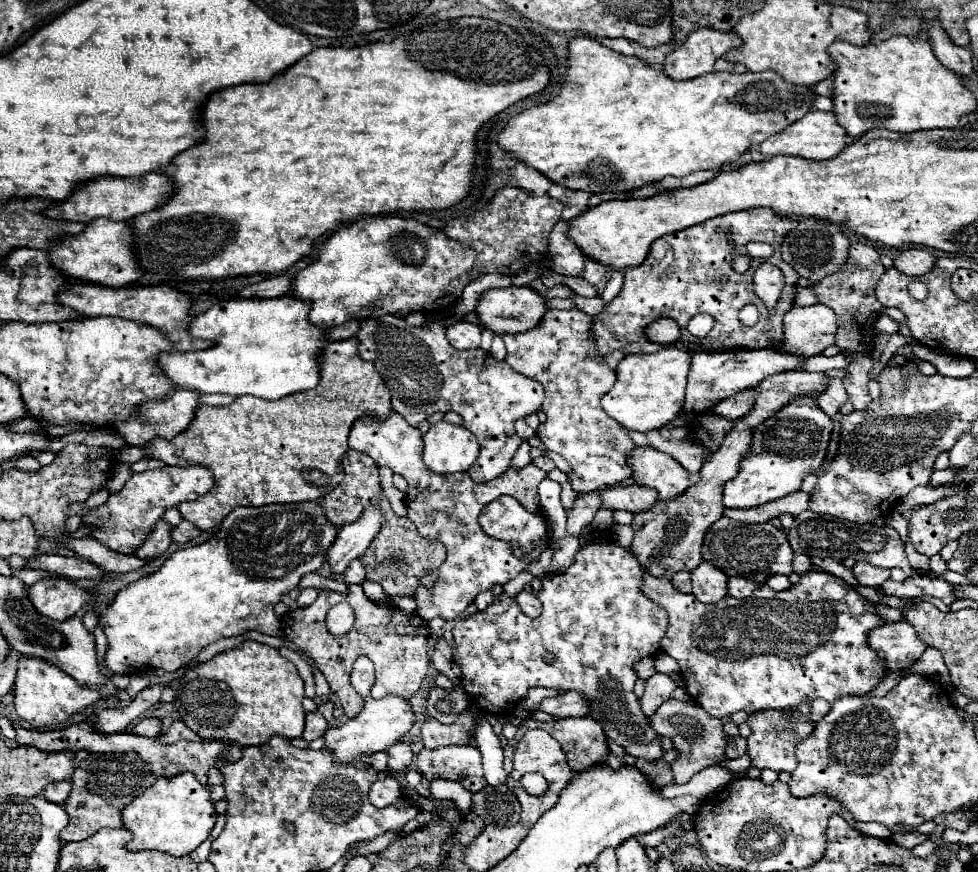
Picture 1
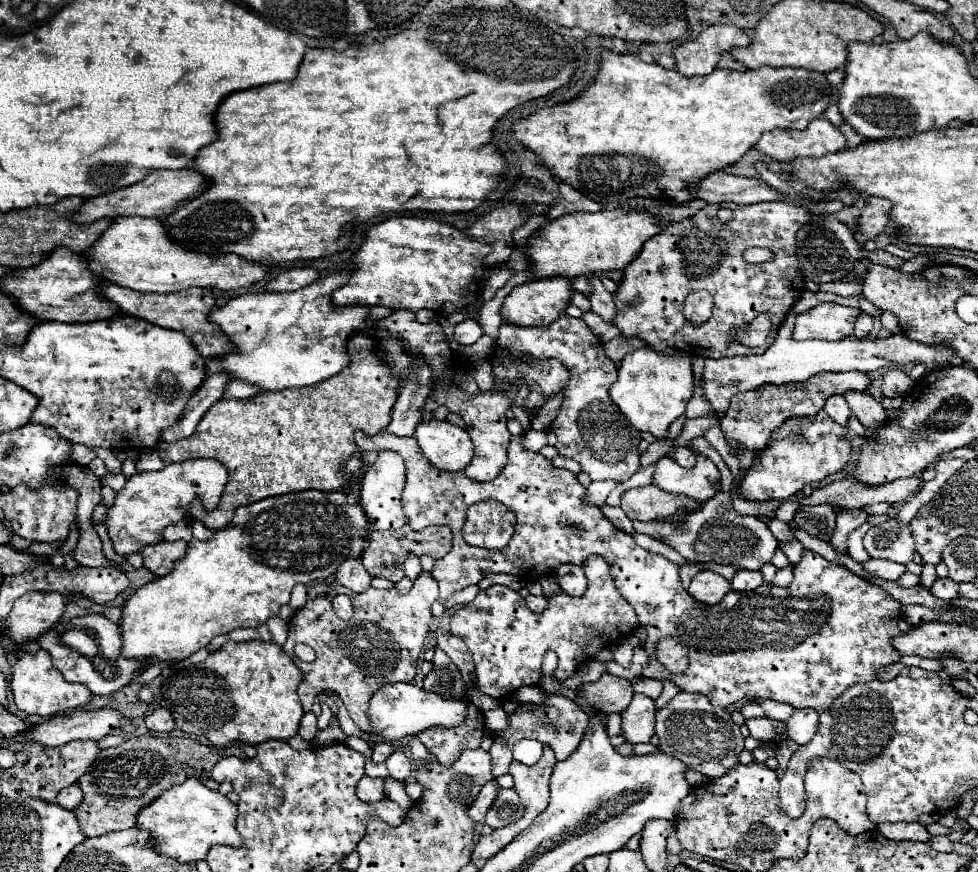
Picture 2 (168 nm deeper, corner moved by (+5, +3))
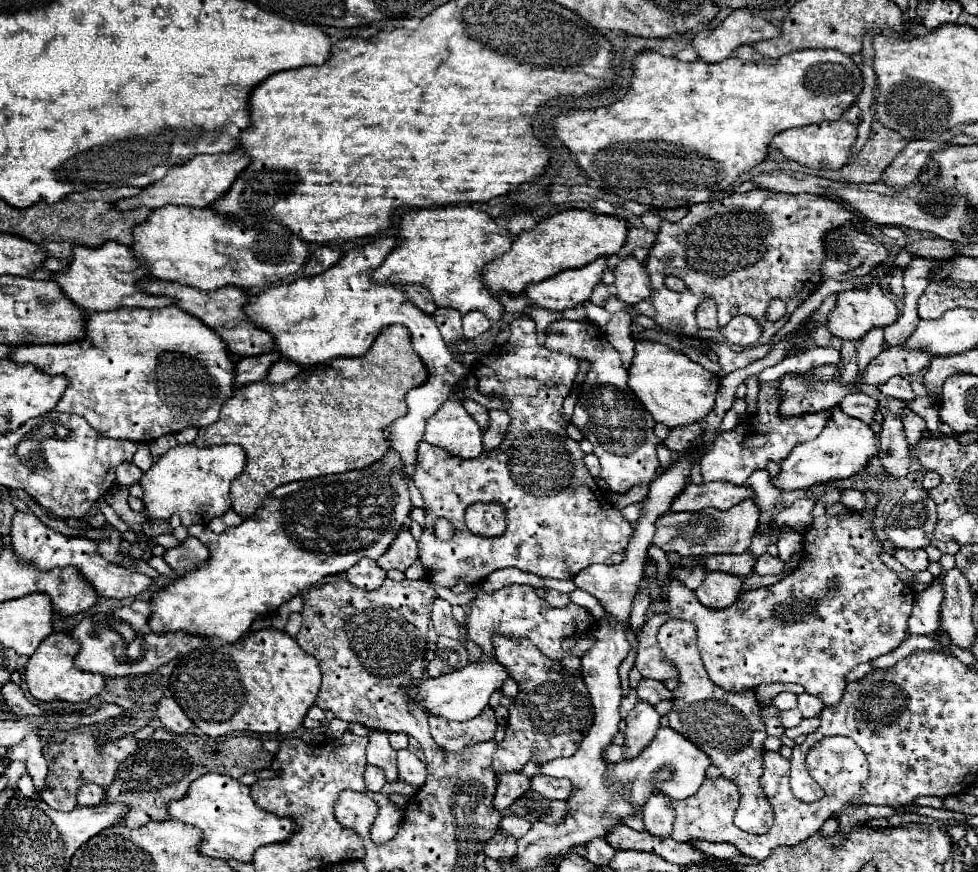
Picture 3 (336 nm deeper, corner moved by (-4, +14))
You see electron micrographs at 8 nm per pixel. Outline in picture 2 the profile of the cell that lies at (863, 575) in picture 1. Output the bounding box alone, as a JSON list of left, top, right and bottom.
[864,559,906,579]

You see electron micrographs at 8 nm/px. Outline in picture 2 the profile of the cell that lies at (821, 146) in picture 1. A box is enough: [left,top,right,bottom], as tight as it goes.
[756,119,846,163]

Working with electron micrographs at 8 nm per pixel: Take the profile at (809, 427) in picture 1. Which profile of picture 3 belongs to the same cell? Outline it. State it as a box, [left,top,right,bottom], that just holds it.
[771,408,877,490]

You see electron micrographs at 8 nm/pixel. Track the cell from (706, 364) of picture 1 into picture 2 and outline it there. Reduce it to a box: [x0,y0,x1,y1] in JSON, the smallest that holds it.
[704,309,962,417]

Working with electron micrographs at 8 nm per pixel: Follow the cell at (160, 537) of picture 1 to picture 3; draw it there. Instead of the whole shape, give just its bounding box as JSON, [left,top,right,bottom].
[163,536,209,576]

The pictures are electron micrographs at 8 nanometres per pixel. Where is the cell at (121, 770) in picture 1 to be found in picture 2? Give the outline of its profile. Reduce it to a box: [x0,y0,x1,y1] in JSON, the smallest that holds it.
[74,735,248,837]

